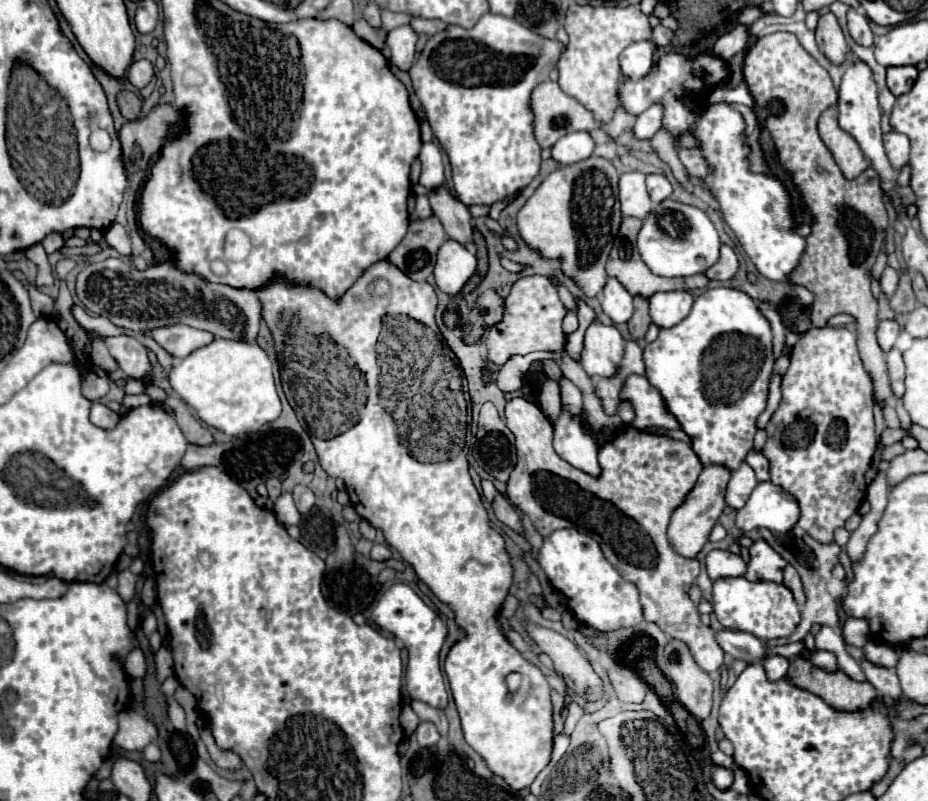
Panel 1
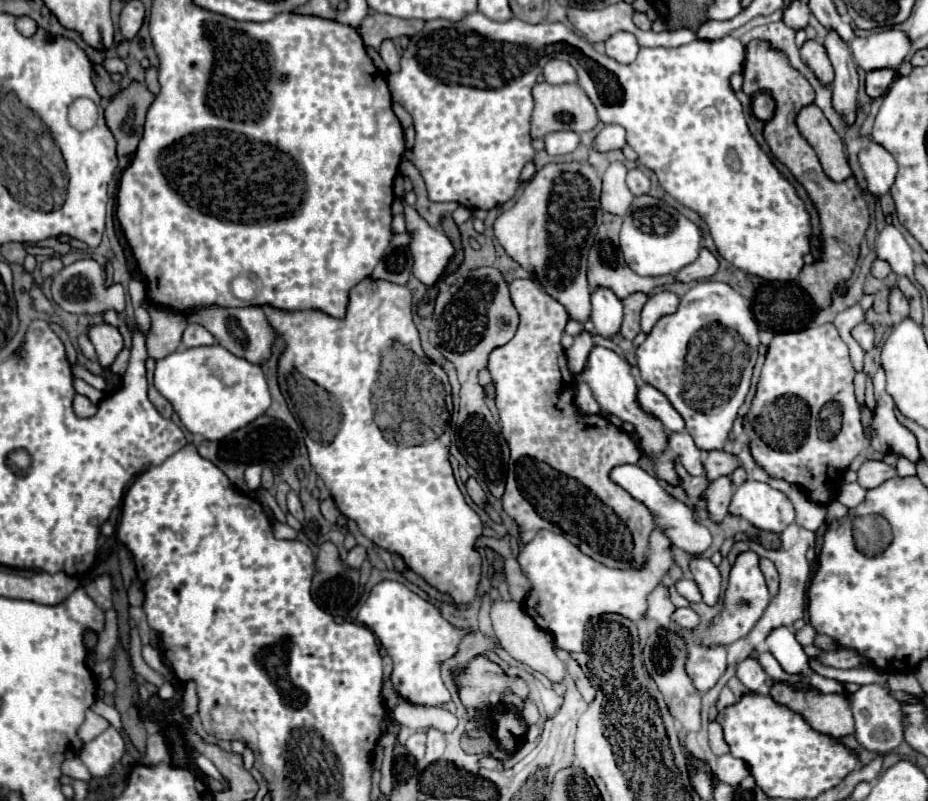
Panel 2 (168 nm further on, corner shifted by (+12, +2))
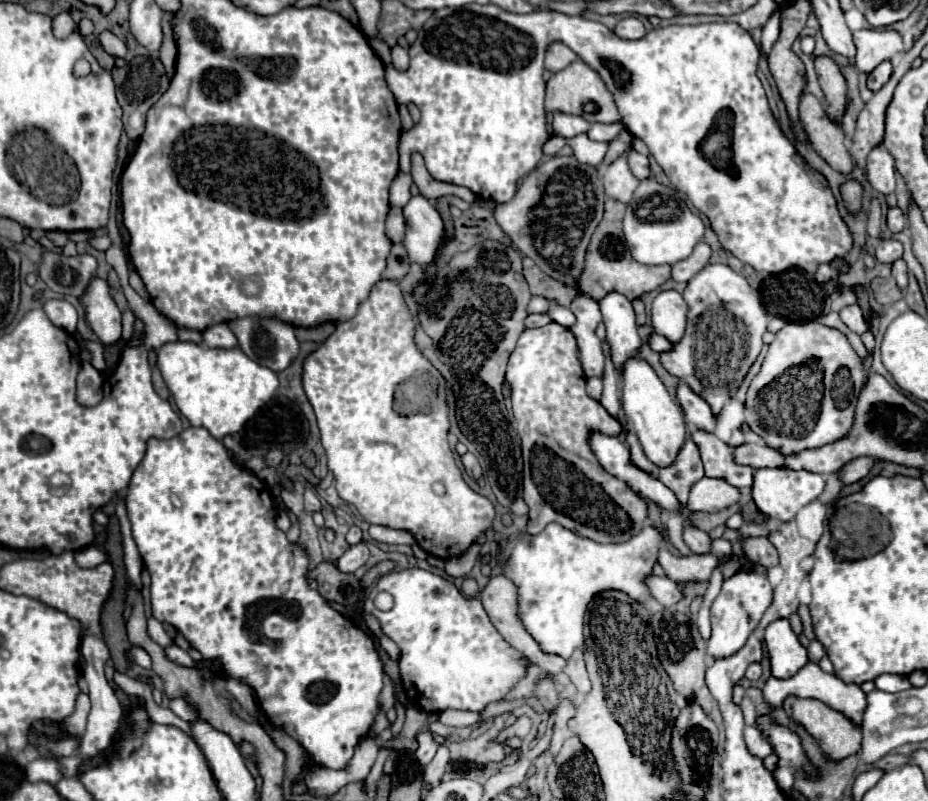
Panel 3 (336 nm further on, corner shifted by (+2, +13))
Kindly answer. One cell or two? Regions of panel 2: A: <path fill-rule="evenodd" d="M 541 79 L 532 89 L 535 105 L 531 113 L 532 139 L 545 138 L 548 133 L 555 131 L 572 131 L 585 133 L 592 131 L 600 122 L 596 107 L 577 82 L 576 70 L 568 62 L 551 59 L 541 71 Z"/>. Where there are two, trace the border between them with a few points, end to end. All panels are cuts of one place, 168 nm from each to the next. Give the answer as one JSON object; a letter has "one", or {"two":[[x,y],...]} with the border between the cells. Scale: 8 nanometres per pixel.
{"A":{"two":[[541,80],[550,83],[576,82]]}}

